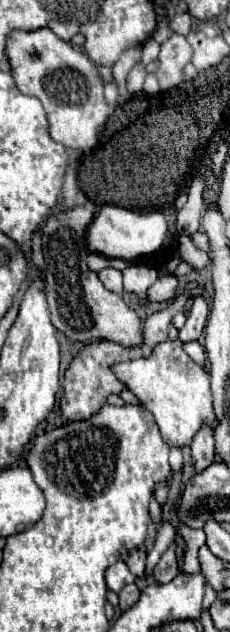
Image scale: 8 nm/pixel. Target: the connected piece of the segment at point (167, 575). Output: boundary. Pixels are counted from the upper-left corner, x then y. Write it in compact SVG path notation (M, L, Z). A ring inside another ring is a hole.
M167 548L167 552L161 556L159 564L153 568L153 578L157 582L169 582L173 576L177 576L177 556L173 548Z

